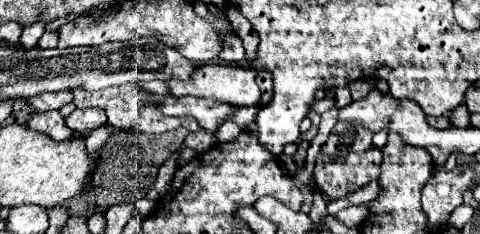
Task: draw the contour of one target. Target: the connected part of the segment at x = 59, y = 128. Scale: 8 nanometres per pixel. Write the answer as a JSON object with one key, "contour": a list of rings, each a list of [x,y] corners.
{"contour":[[[48,111],[46,115],[32,113],[28,127],[52,137],[54,141],[70,141],[74,137],[74,131],[66,127],[66,123],[64,123],[64,119],[60,117],[58,111]]]}

